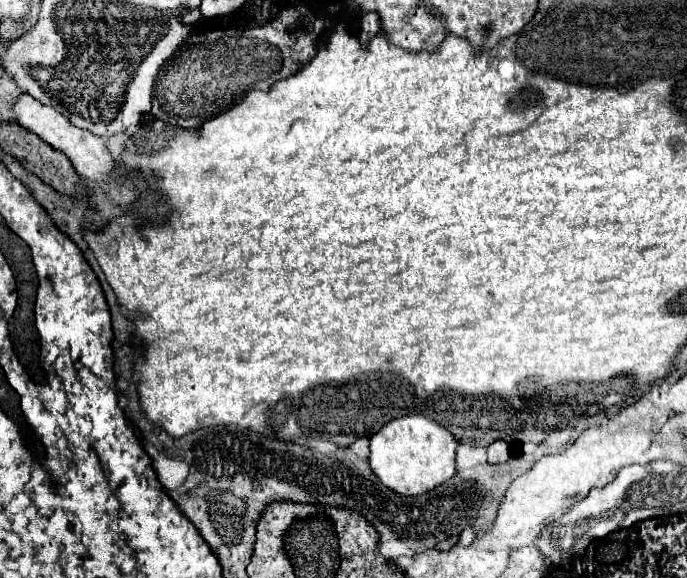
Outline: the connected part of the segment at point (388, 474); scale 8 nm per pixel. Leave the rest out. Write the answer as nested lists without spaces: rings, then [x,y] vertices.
[[[423,415],[389,421],[369,441],[369,467],[373,475],[397,495],[425,495],[455,475],[455,437]]]

